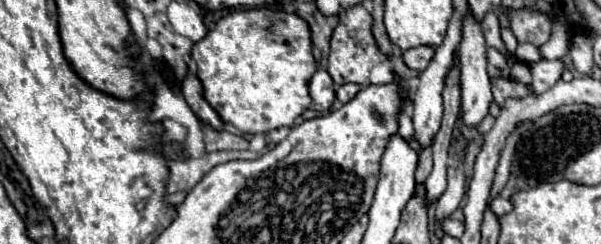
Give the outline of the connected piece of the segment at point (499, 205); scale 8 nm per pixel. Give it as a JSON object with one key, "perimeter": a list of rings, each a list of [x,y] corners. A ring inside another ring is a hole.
{"perimeter":[[[497,196],[497,198],[491,202],[490,209],[492,212],[495,212],[497,216],[503,216],[503,214],[507,214],[507,212],[511,212],[511,210],[513,210],[513,204],[511,204],[509,200],[505,200],[505,198]]]}

